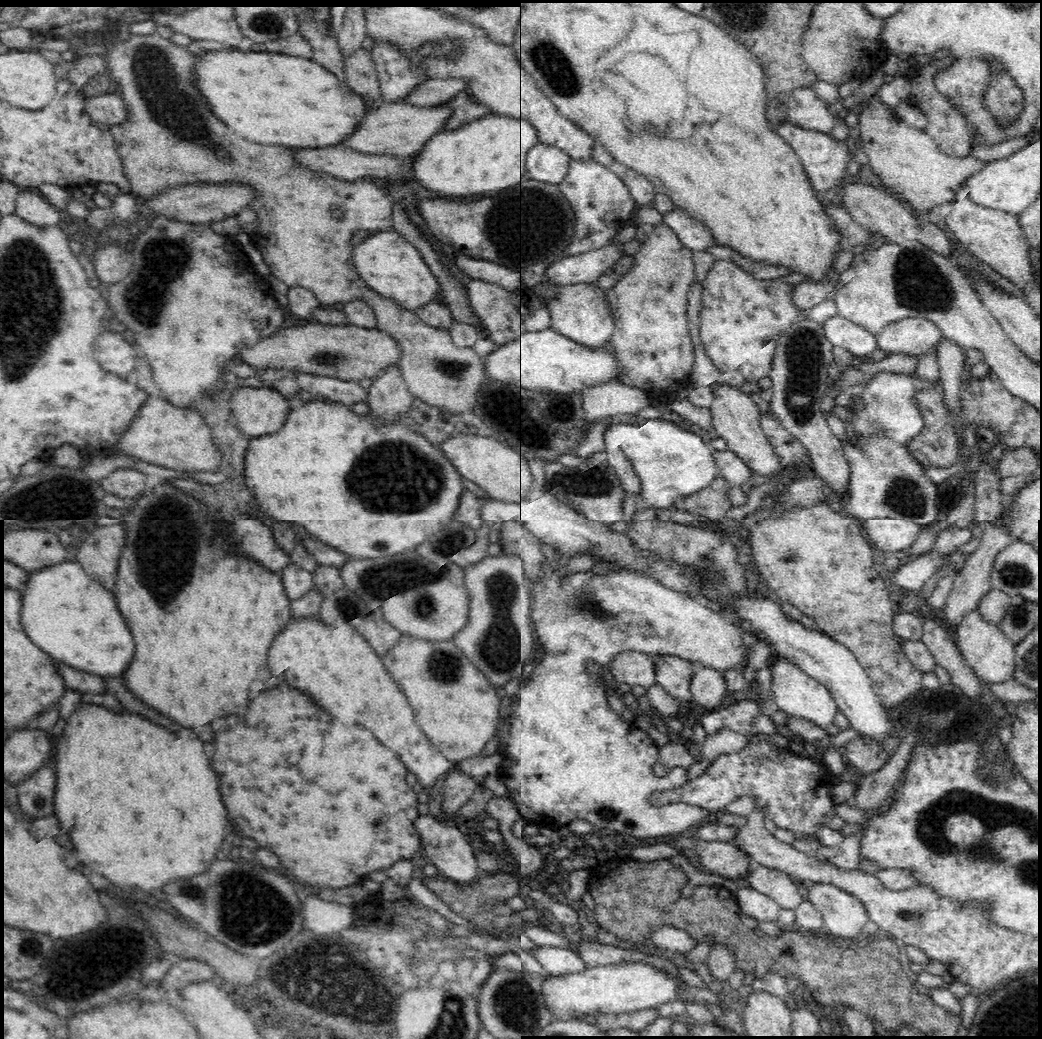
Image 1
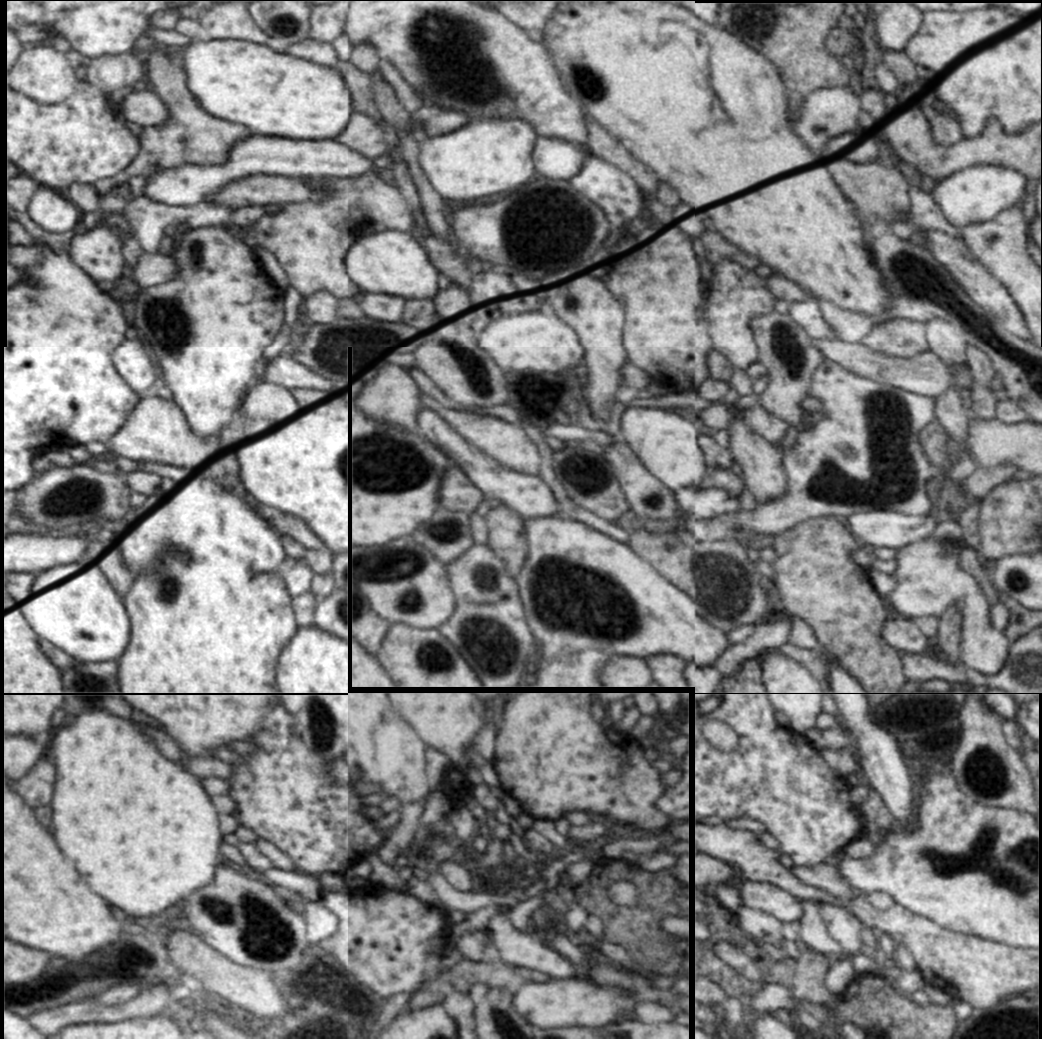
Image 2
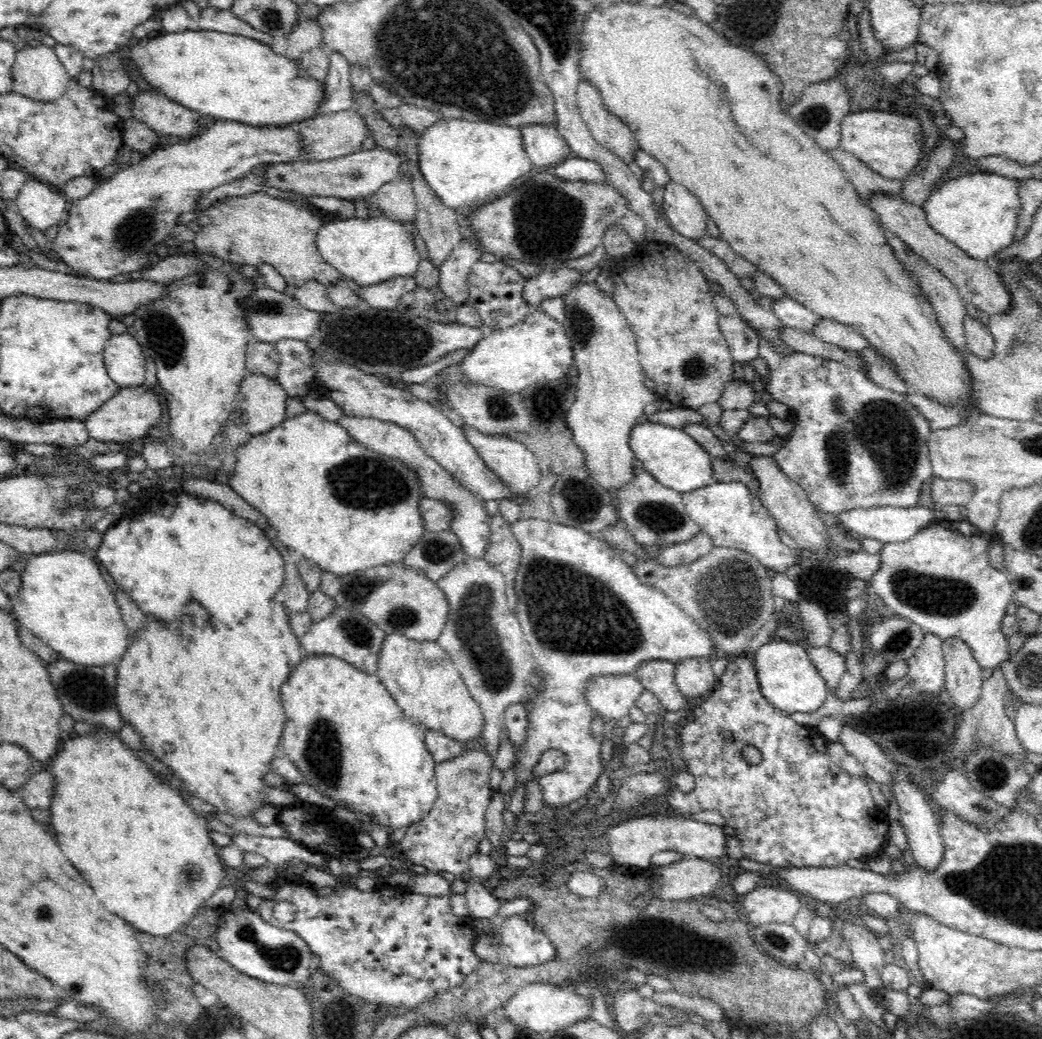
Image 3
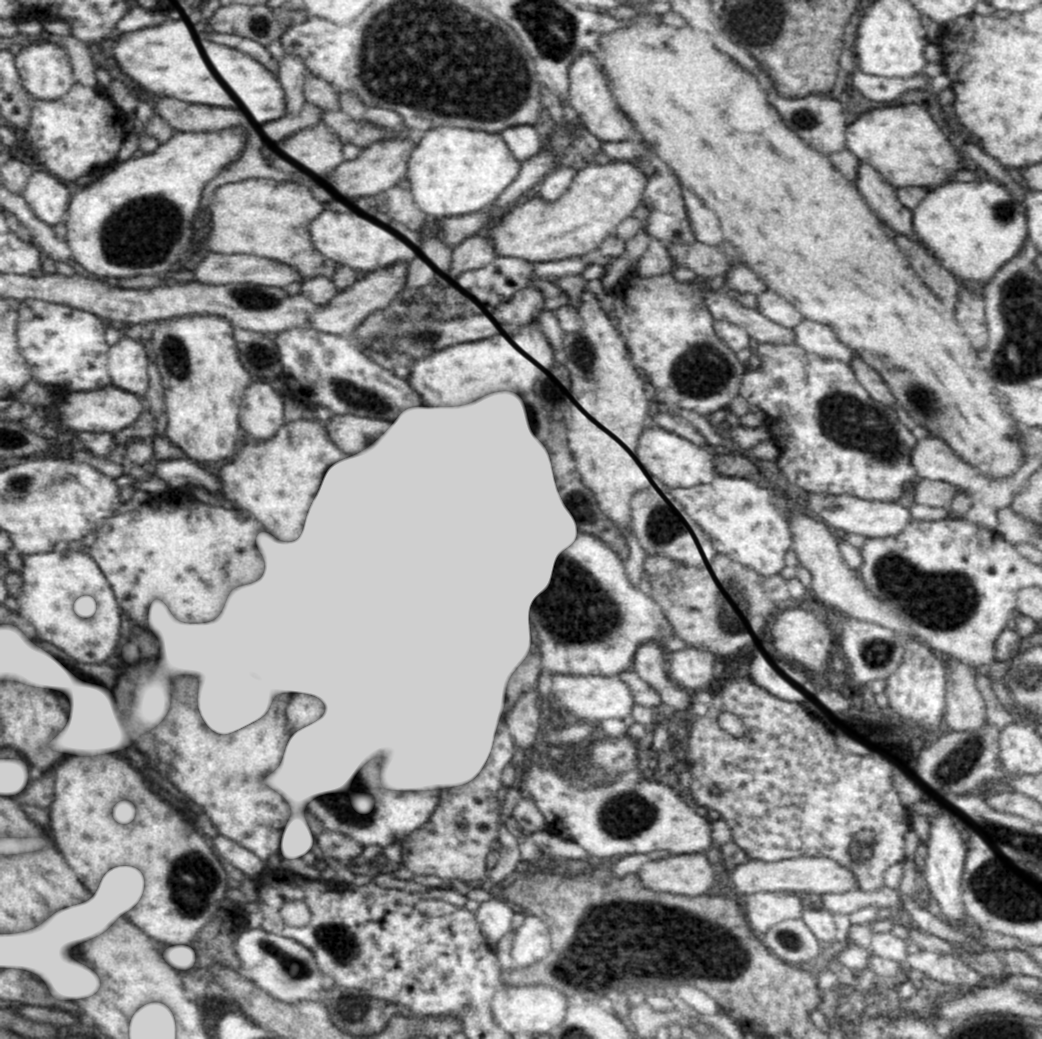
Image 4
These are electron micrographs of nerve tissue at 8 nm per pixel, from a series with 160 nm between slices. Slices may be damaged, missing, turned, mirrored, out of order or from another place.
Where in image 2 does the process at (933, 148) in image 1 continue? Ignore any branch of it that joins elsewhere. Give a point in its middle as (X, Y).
(1034, 153)

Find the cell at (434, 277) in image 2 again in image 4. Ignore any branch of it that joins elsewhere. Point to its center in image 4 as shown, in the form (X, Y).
(363, 243)

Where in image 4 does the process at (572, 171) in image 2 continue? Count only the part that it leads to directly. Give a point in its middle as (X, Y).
(524, 140)

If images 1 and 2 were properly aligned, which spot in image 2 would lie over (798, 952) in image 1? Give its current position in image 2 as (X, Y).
(793, 960)

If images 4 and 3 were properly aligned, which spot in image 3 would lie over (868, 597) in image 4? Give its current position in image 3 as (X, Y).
(875, 591)

